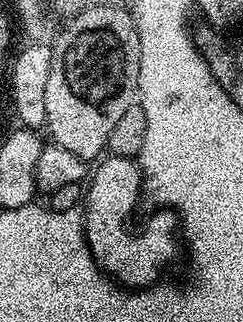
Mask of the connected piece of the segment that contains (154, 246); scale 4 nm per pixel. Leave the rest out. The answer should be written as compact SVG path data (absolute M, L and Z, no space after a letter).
M106 157L97 171L92 171L83 194L85 239L97 265L110 278L125 288L144 288L154 285L161 269L177 254L179 223L176 214L158 209L133 234L129 217L143 194L143 183L138 163L133 158Z

